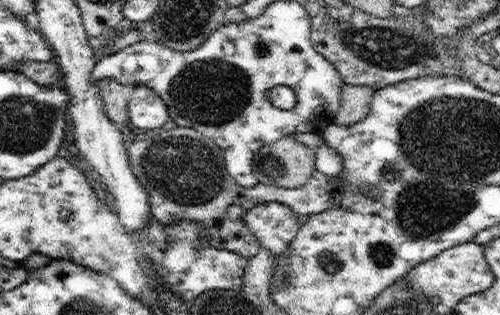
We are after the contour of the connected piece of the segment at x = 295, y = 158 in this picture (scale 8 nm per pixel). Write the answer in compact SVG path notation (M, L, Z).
M286 135L257 150L252 161L252 171L259 183L281 188L299 188L316 169L317 152L317 149L311 150Z

